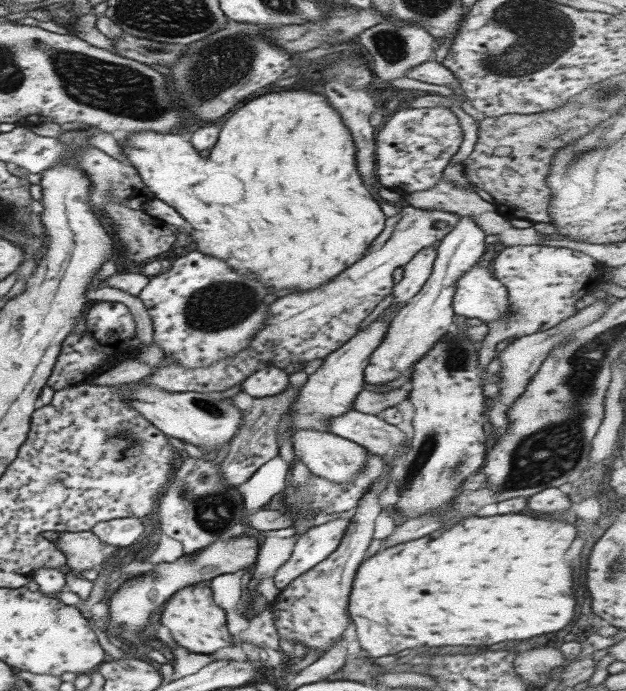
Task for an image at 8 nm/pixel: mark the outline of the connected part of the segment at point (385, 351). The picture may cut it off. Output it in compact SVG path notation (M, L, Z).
M458 215L459 220L439 239L432 269L427 280L422 284L417 294L413 296L397 314L390 320L388 331L379 346L370 353L367 366L363 371L364 382L373 386L387 384L399 374L419 360L437 339L450 328L455 315L451 300L455 293L456 282L466 270L469 270L480 260L481 254L487 248L483 241L485 234L471 220L470 216Z

